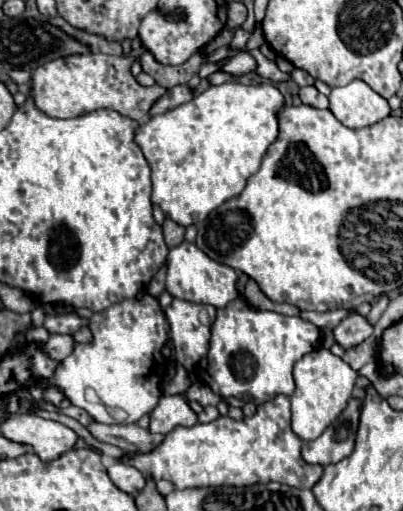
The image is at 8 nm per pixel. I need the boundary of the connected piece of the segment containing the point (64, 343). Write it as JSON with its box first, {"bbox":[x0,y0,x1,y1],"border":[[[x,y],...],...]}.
{"bbox":[41,334,73,362],"border":[[[51,334],[49,342],[41,348],[51,360],[57,360],[61,362],[63,358],[67,358],[73,350],[73,338],[69,334]]]}

